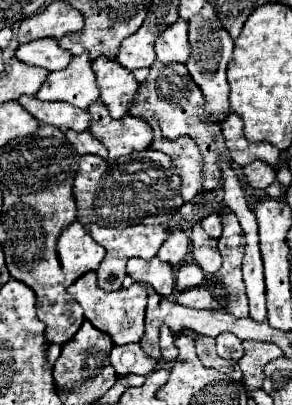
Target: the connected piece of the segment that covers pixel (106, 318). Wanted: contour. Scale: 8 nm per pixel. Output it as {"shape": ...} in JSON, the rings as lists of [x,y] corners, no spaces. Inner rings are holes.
{"shape":[[[88,272],[82,278],[78,278],[68,292],[74,296],[74,300],[82,306],[84,316],[88,322],[92,322],[94,328],[104,330],[114,346],[122,346],[128,342],[140,342],[142,334],[144,334],[144,310],[146,310],[146,294],[144,294],[144,286],[140,286],[140,282],[134,282],[128,290],[116,290],[116,292],[106,292],[106,290],[98,290],[96,286],[96,272]]]}

